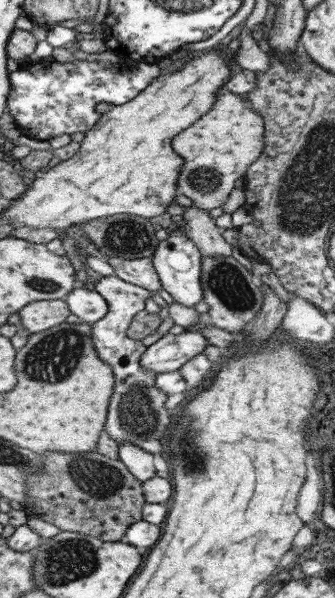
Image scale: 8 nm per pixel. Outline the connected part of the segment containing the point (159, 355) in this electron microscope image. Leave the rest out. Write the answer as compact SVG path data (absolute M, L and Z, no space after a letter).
M185 329L177 335L166 333L146 347L146 351L139 357L139 365L156 374L177 371L194 354L204 352L206 345L208 339L192 329Z

